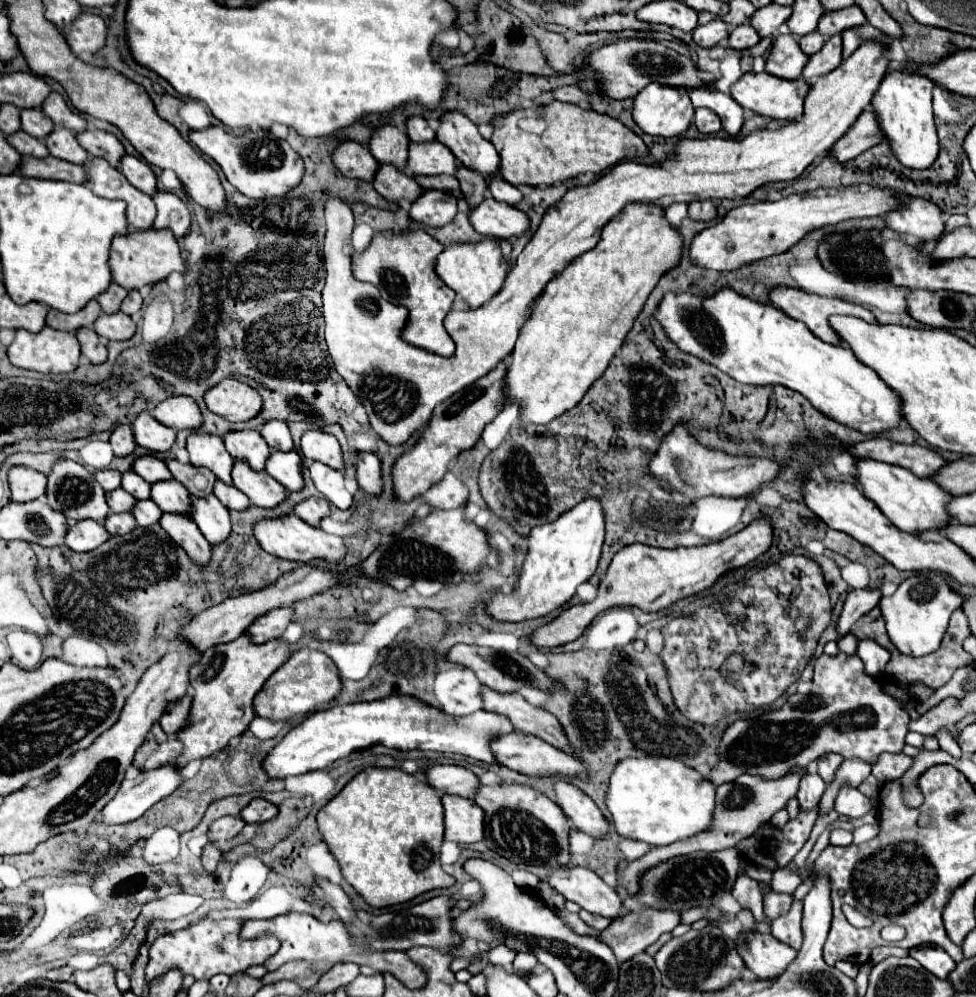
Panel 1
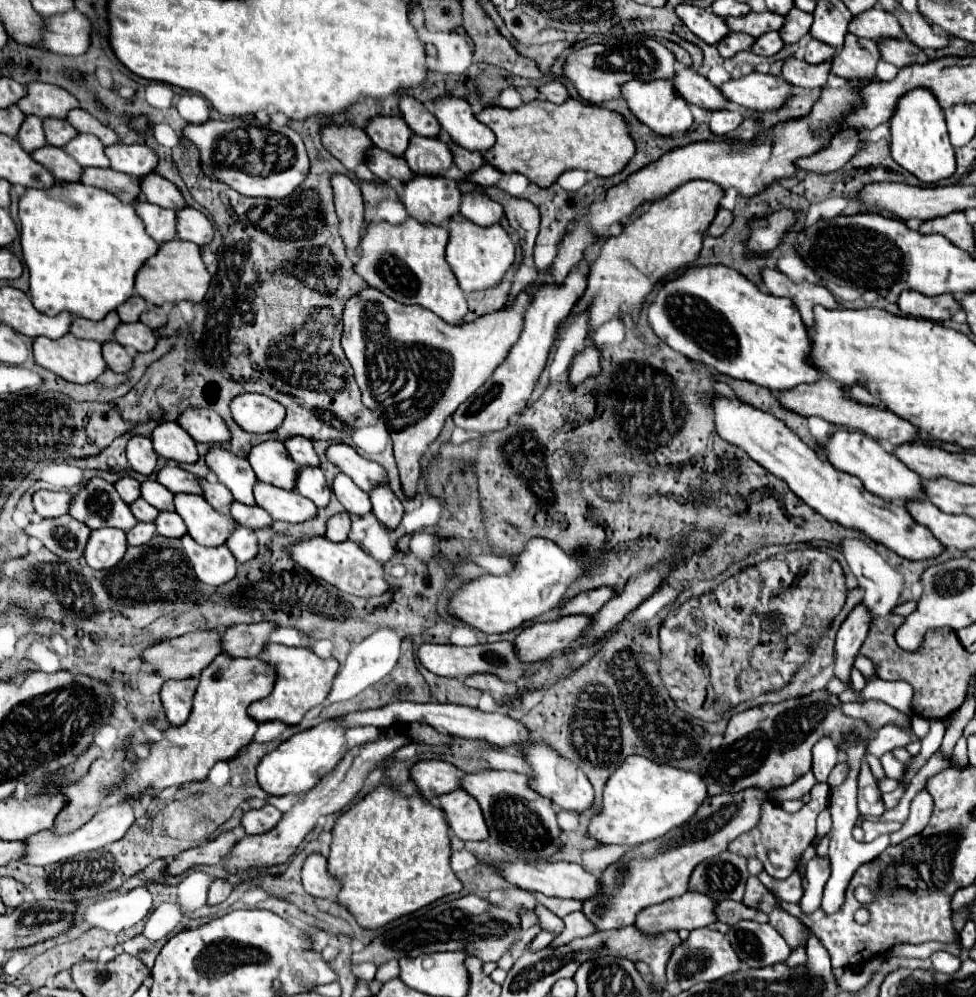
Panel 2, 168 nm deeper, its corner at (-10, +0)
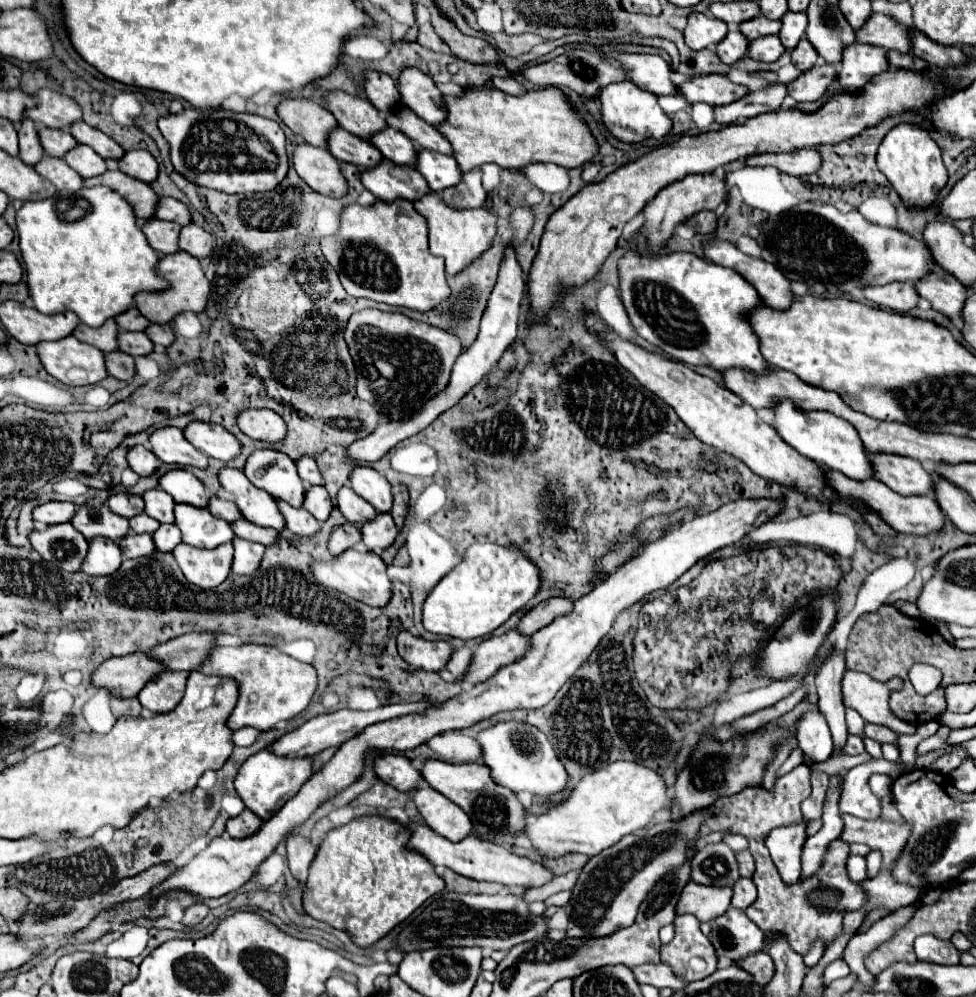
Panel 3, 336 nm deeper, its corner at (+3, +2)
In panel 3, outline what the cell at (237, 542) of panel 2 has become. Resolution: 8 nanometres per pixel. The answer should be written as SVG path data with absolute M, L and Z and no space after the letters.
M240 537L234 539L234 565L232 571L236 575L252 575L264 557L264 545L244 541Z

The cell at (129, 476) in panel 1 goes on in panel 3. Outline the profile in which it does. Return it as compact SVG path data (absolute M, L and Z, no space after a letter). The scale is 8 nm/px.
M152 489L144 493L144 503L146 503L146 513L160 521L160 523L174 523L174 513L172 513L172 495L164 493L162 489Z

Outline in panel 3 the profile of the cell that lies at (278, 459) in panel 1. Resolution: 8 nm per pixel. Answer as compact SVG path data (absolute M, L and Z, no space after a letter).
M310 487L306 491L304 509L310 511L318 521L326 521L334 509L334 503L324 487Z

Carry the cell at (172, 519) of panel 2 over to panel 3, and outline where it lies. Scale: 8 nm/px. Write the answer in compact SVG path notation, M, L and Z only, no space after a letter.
M160 525L160 529L154 535L154 543L162 553L174 551L174 547L182 543L180 529L176 529L176 525Z

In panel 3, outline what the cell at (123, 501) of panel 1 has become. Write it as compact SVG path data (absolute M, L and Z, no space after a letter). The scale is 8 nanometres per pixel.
M142 513L140 517L132 517L130 519L130 527L134 533L148 533L148 535L154 535L156 529L160 527L160 523L152 517L148 517L146 513Z

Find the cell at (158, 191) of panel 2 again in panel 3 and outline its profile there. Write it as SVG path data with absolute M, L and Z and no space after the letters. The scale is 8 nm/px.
M160 197L156 217L162 219L162 221L174 221L174 223L178 223L182 227L192 221L188 207L184 203L172 199L172 197Z

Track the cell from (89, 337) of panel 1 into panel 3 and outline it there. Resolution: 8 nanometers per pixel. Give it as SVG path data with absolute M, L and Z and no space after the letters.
M120 351L106 355L106 367L108 367L108 375L122 379L122 381L130 381L136 375L134 359L130 355L120 353Z

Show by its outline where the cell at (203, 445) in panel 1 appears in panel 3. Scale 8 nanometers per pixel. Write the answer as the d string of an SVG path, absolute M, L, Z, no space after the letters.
M224 467L218 477L222 487L236 497L236 505L248 521L262 527L272 527L278 533L286 529L286 521L282 513L278 513L280 509L276 501L266 491L256 489L242 471Z

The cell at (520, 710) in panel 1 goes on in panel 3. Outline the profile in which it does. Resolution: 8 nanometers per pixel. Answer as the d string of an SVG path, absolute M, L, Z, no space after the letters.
M468 647L454 649L450 661L446 663L444 669L438 671L438 675L440 675L444 681L452 681L452 683L454 683L454 681L458 681L458 679L464 675L464 671L466 671L468 665L470 665L470 659L472 659L472 651L470 651Z

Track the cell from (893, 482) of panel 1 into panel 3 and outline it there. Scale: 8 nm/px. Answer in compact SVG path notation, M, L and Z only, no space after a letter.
M784 399L778 405L774 405L772 411L774 411L772 427L800 455L816 461L822 467L840 471L850 479L862 481L872 475L868 451L864 449L856 429L852 425L848 425L844 419L840 419L832 413L826 413L826 411L802 411L798 407L794 407L794 403L790 399Z

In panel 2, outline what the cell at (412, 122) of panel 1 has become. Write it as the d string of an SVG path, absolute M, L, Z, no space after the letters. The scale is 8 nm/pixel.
M401 97L401 113L403 119L407 121L407 125L411 127L411 131L415 135L421 137L437 137L441 131L441 125L437 121L437 117L419 101L415 101L413 97Z

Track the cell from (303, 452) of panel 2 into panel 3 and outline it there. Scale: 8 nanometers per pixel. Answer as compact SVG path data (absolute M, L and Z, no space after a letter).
M302 457L296 461L296 467L298 467L298 475L302 477L302 481L306 483L306 487L312 487L312 485L324 485L324 479L322 479L322 473L316 465L314 459L310 457Z

